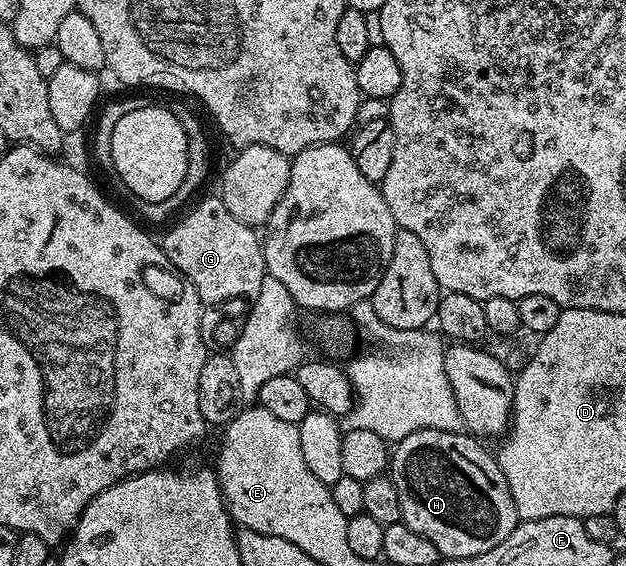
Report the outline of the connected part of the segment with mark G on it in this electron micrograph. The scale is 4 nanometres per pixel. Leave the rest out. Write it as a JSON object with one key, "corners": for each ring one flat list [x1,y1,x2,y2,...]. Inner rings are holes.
{"corners":[[200,198,180,223,172,222,167,227,172,226,167,236,161,239,161,246,172,268,179,270,184,275,182,278,197,289,204,308,215,307,217,314,227,315,231,303,247,305,255,300,257,293,261,293,261,281,268,273,260,236,255,236,258,235,256,228,237,221,237,217,225,209,222,198,214,198]]}

